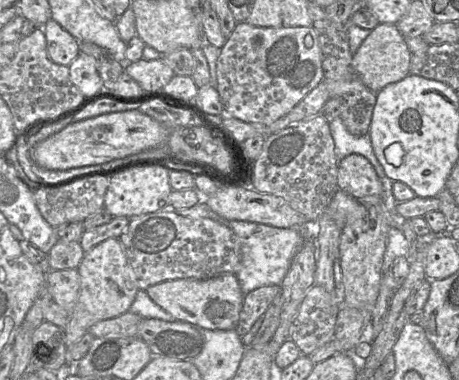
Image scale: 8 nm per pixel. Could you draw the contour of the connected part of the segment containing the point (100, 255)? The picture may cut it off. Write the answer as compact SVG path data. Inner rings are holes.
M108 238L86 252L77 270L80 275L79 296L65 328L68 361L71 346L92 325L128 312L139 291L135 274L119 238Z

